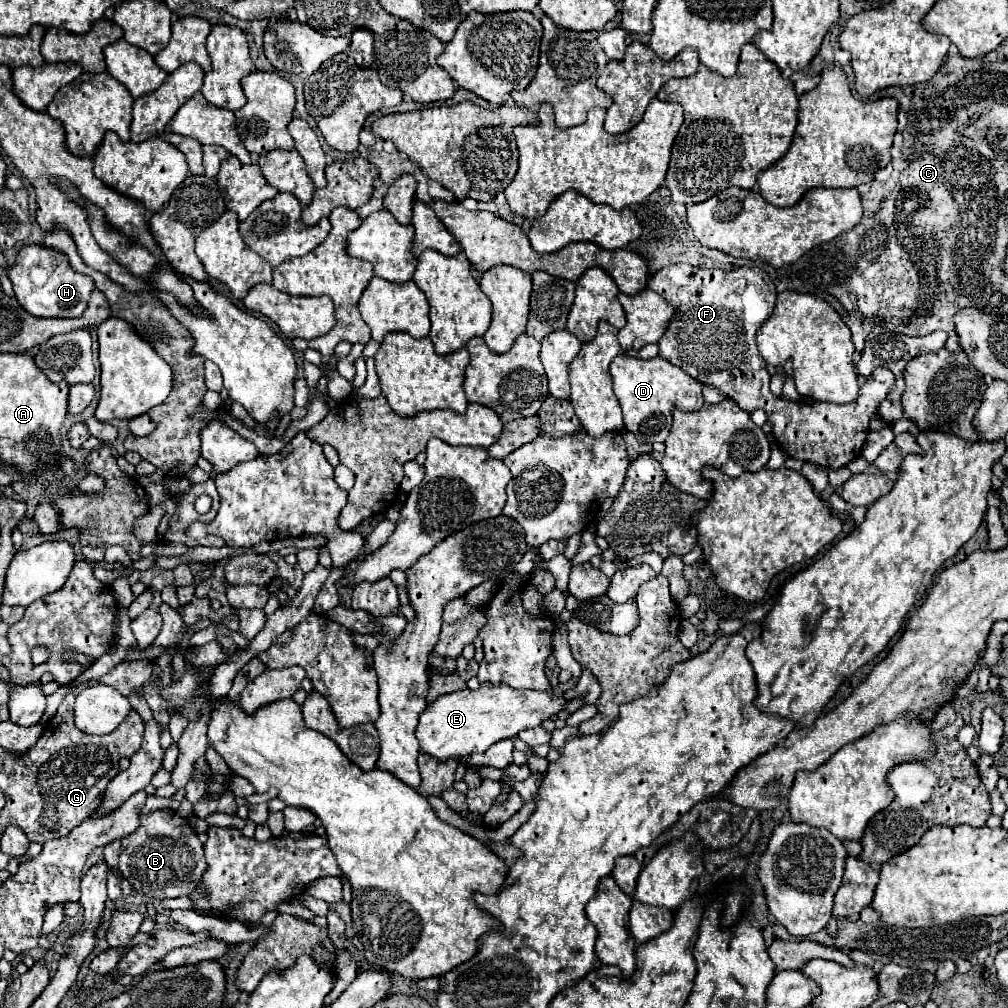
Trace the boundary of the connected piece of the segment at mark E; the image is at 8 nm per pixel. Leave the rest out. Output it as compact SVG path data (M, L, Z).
M482 684L478 690L464 688L440 696L436 702L420 714L416 738L422 752L446 758L462 758L470 752L486 752L492 744L514 738L520 730L536 728L550 716L566 708L566 694L554 694L552 690L514 690L508 684Z

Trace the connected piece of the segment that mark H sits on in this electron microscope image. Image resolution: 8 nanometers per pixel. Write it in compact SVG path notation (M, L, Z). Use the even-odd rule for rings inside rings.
M36 244L20 248L16 262L8 268L8 278L14 284L14 294L20 306L40 318L80 318L96 288L90 276L78 274L70 268L68 258L62 252Z

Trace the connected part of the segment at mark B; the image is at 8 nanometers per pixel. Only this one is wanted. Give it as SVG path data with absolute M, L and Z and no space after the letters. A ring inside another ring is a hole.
M170 808L142 816L140 828L122 840L118 860L122 878L126 878L136 892L152 900L190 896L190 892L196 890L196 884L200 884L206 866L204 846L194 834L190 822Z

